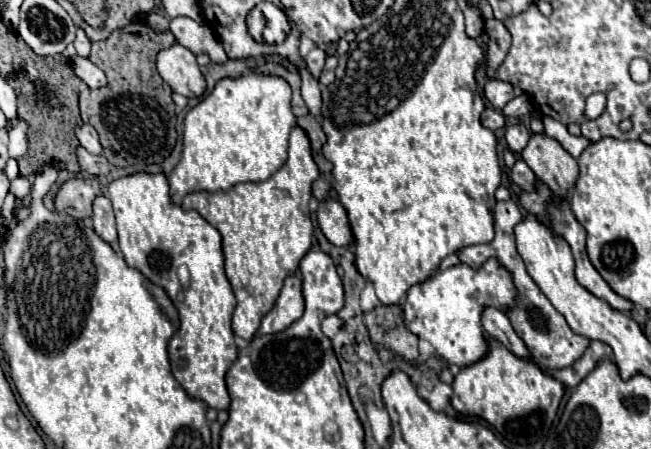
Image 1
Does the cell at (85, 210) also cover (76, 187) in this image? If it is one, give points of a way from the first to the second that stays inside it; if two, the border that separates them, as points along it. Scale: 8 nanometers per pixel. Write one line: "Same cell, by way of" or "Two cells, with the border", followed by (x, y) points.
Same cell, by way of (81, 207)

